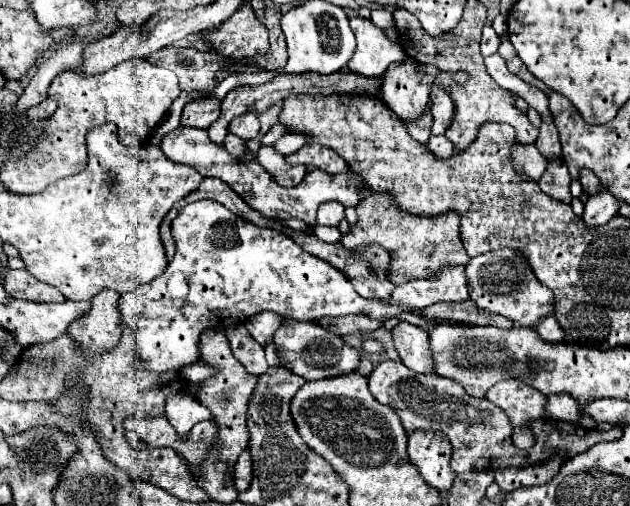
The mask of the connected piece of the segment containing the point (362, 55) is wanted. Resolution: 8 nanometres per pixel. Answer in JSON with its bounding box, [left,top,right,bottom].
[348,17,404,77]

